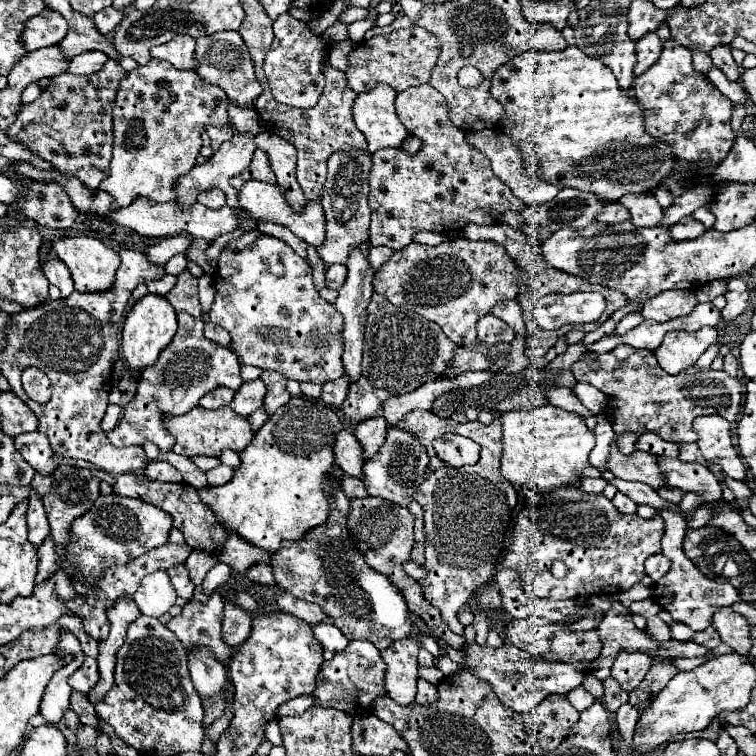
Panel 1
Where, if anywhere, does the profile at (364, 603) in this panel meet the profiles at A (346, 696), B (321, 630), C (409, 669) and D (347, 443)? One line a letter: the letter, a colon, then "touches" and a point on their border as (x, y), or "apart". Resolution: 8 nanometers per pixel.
A: touches (367, 640)
B: touches (342, 632)
C: touches (396, 640)
D: touches (341, 469)

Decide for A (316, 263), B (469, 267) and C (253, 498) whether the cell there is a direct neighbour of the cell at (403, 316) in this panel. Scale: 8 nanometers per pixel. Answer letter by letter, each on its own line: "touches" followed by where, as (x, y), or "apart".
A: apart
B: touches (419, 315)
C: touches (342, 417)

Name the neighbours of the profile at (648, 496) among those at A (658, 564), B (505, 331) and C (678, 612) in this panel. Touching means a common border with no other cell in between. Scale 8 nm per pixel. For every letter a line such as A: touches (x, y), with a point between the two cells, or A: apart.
A: apart
B: apart
C: touches (669, 509)

